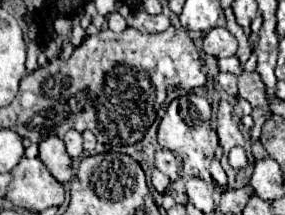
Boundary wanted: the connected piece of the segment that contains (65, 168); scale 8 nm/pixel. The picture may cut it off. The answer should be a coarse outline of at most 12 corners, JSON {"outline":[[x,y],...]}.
{"outline":[[58,136],[40,142],[40,160],[58,182],[74,178],[72,158]]}

